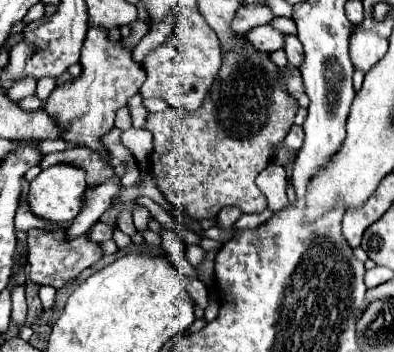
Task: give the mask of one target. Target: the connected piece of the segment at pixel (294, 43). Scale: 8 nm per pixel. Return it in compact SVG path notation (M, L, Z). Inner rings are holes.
M285 35L285 47L283 47L289 65L299 67L303 61L303 47L295 35Z

